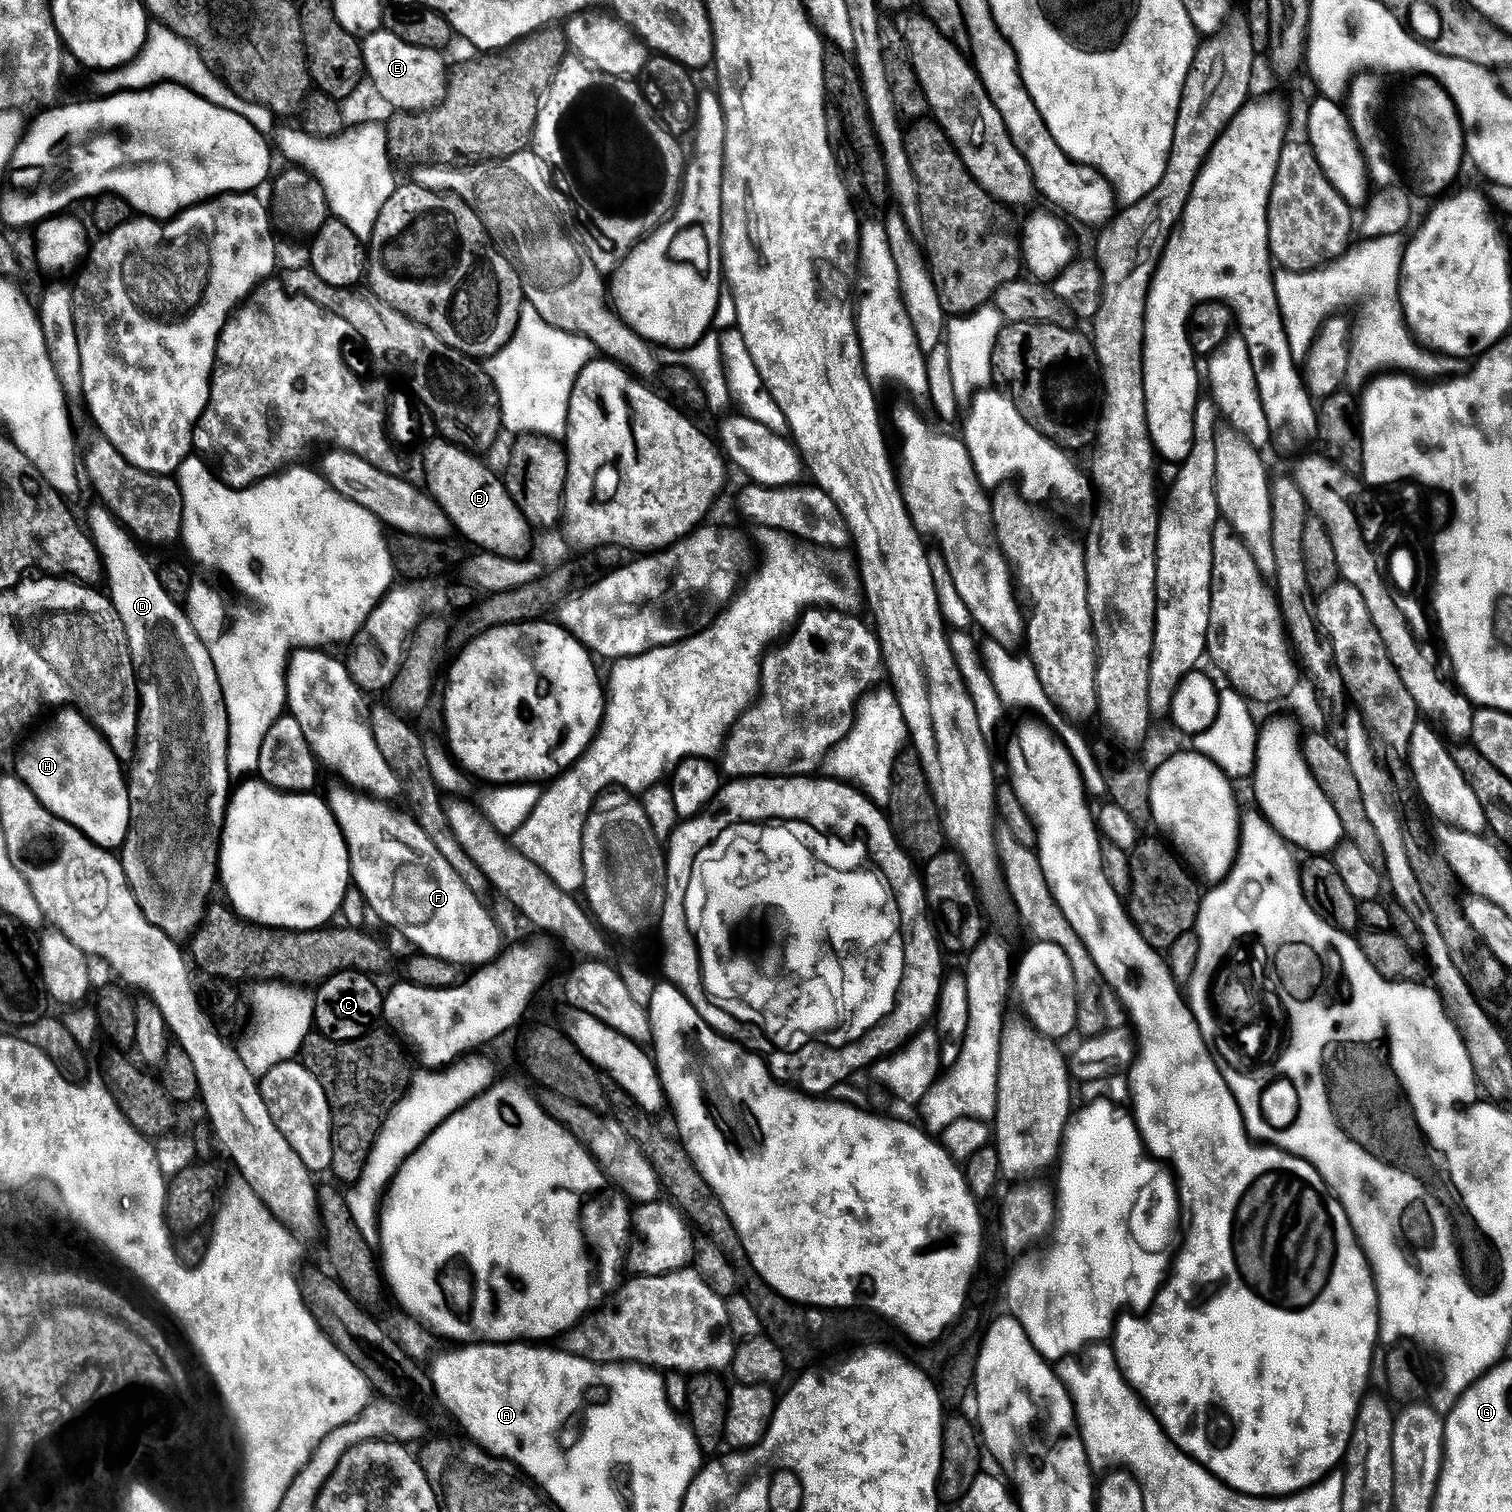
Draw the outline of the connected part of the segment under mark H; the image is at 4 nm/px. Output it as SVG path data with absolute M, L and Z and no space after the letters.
M72 706L62 709L24 749L22 748L19 749L20 757L16 760L14 772L35 794L40 805L47 808L55 819L64 820L74 826L99 848L123 849L124 840L128 836L128 823L132 820L129 813L130 799L127 797L129 781L120 759L115 756L107 739L84 712Z

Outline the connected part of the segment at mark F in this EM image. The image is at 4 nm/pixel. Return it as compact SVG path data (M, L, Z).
M351 786L332 788L326 794L328 809L340 827L340 833L348 847L348 862L352 867L352 884L364 895L372 912L384 924L401 932L414 949L434 959L450 964L483 966L492 963L502 951L500 928L492 916L480 905L480 898L469 890L460 876L442 858L438 846L426 834L423 824L411 815L395 812L391 803L373 798Z

